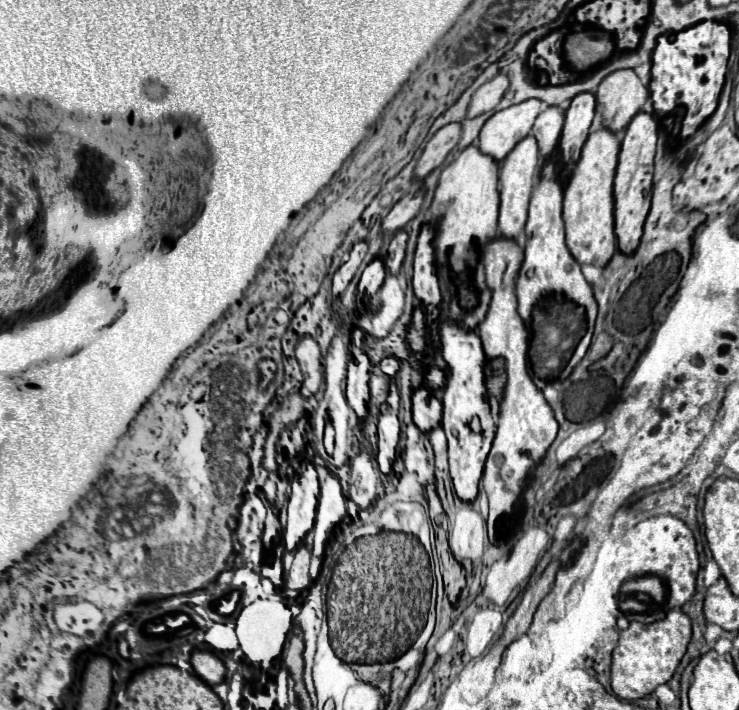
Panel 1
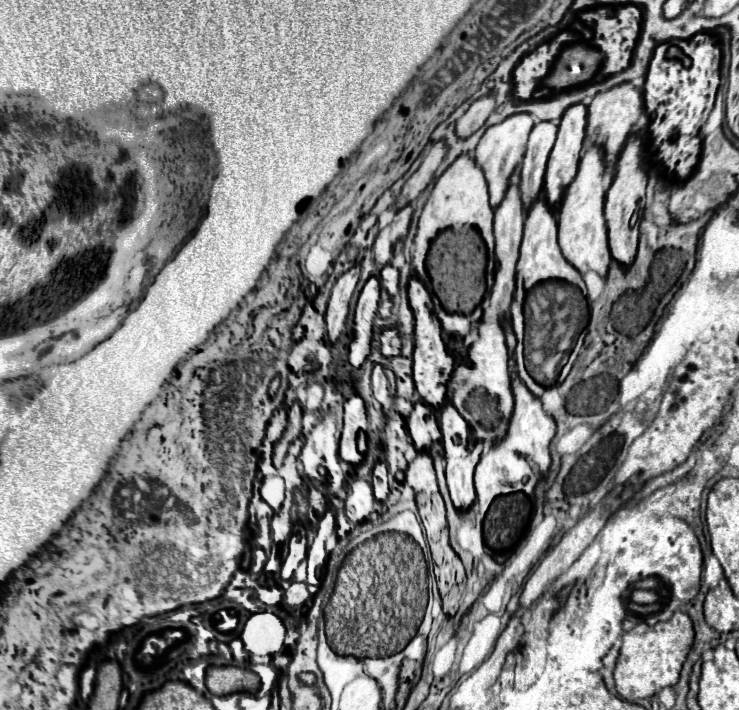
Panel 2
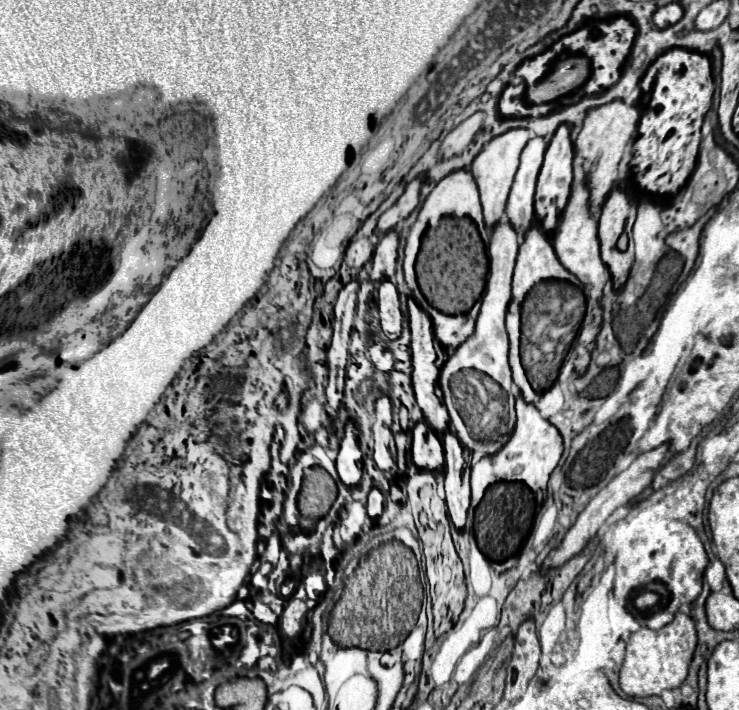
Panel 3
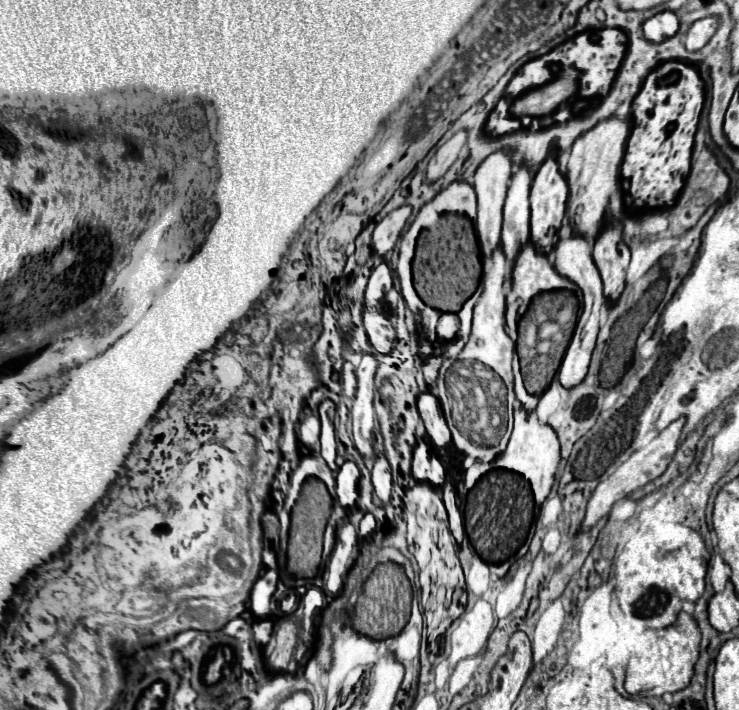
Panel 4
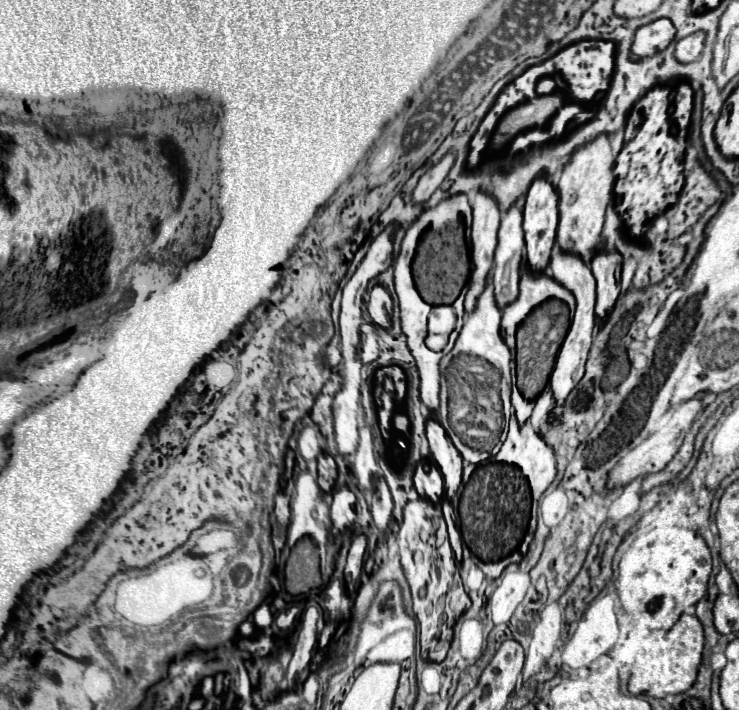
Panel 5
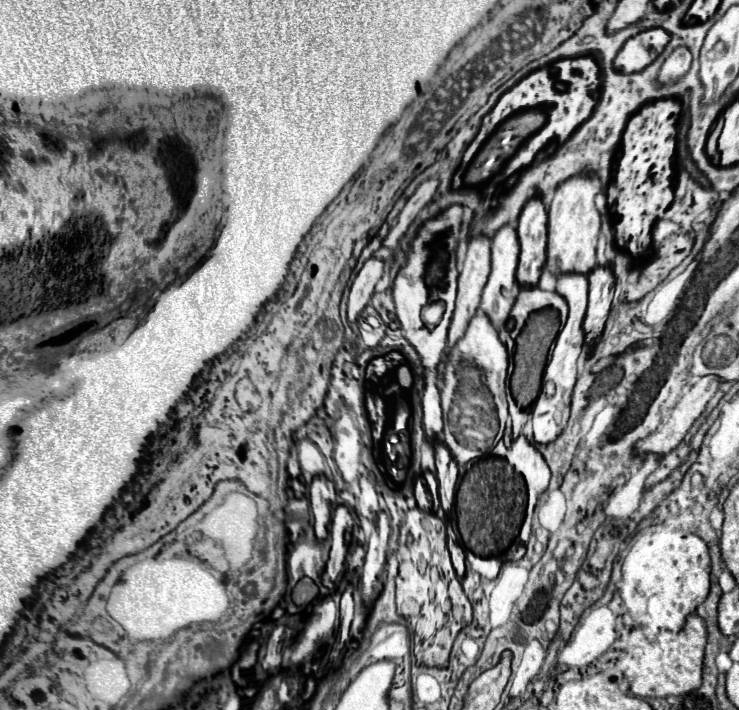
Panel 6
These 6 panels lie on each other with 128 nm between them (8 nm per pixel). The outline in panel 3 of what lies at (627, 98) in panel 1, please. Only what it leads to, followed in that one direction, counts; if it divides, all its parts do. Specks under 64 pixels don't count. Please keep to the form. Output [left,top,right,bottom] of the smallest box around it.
[574,100,640,208]

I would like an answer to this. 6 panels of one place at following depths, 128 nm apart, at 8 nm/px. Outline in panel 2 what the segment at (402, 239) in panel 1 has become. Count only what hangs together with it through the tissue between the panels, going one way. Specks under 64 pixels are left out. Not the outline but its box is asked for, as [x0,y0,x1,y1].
[380,266,398,296]

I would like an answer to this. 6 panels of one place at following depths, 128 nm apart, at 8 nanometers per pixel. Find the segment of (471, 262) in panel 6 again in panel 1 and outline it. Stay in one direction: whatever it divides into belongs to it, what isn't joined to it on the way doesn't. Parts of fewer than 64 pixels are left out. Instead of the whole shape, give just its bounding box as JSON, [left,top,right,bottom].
[480,100,540,162]

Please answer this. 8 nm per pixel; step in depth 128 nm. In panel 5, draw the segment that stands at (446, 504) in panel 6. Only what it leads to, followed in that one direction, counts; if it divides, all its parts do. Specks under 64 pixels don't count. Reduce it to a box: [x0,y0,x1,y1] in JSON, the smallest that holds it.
[426,418,462,498]

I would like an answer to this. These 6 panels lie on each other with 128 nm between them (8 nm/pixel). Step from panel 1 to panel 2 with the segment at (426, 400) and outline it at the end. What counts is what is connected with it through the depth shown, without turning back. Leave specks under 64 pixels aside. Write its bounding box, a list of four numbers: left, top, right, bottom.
[408,402,442,452]

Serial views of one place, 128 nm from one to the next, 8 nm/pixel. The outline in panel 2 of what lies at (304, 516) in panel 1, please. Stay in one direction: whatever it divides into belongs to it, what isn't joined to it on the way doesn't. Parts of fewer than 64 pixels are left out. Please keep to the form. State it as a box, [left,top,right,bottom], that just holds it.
[280,530,306,582]

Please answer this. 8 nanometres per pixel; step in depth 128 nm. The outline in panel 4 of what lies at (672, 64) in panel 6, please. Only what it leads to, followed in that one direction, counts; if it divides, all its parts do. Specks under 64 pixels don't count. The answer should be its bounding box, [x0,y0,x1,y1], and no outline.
[684,18,718,52]

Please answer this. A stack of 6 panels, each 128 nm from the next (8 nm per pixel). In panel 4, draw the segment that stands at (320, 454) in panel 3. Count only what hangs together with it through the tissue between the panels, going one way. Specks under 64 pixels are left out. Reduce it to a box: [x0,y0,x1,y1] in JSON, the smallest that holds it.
[290,456,334,498]

